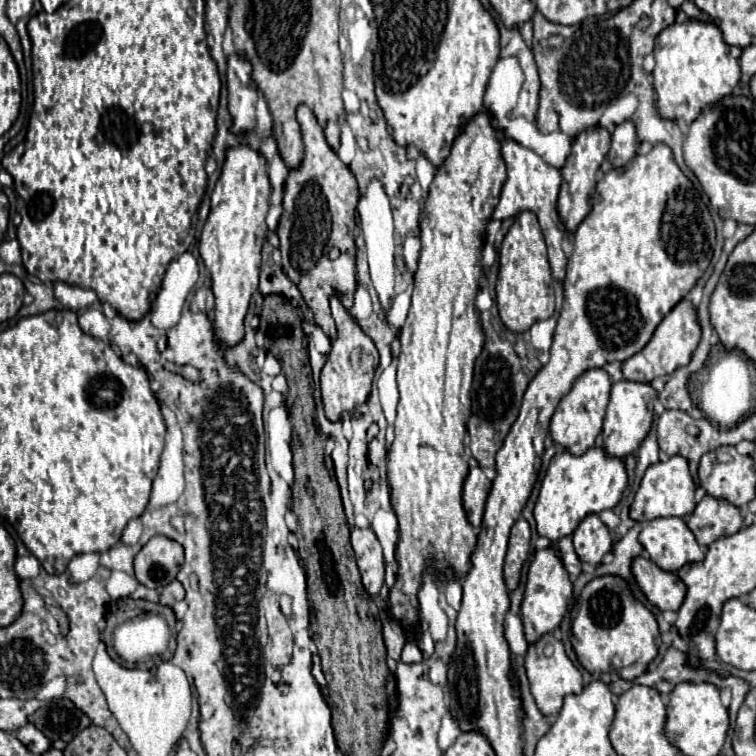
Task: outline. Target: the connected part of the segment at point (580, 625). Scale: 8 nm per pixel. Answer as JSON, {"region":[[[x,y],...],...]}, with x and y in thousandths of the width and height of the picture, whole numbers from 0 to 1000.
{"region":[[[819,761],[787,763],[771,776],[755,806],[755,840],[758,858],[779,890],[798,893],[813,888],[829,901],[848,893],[872,858],[866,813],[837,790],[829,769]]]}

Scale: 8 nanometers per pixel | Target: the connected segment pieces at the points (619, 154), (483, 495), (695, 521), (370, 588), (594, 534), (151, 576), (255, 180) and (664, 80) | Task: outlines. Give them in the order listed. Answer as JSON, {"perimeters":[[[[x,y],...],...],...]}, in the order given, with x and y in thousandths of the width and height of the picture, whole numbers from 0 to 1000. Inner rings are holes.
{"perimeters":[[[[829,157],[813,168],[813,173],[808,179],[808,197],[806,197],[803,208],[811,221],[821,221],[843,205],[843,194],[845,194],[845,184],[840,179],[840,165],[837,165],[837,160]]],[[[626,618],[615,634],[612,644],[612,671],[618,676],[618,684],[628,700],[636,697],[642,663],[649,649],[649,636],[642,631],[636,618]]],[[[933,655],[911,681],[909,694],[922,710],[922,718],[927,724],[938,724],[948,710],[975,705],[983,697],[983,684],[978,671],[964,663]]],[[[475,697],[464,702],[464,721],[472,737],[472,750],[480,763],[480,774],[491,790],[499,790],[504,784],[509,761],[504,721],[491,700],[475,700]]],[[[776,681],[758,705],[758,721],[771,745],[792,747],[798,734],[803,734],[811,724],[811,713],[806,708],[803,694],[792,687],[792,681]]],[[[205,708],[179,734],[179,763],[192,776],[213,782],[234,763],[242,742],[242,724],[234,716]]],[[[316,192],[313,197],[303,197],[292,234],[284,245],[284,253],[279,258],[279,282],[274,287],[274,295],[263,313],[263,337],[269,340],[269,348],[282,369],[282,390],[284,390],[284,422],[282,422],[282,438],[284,438],[284,454],[292,459],[311,459],[321,451],[321,425],[329,409],[332,390],[340,385],[343,377],[343,353],[345,353],[345,329],[353,313],[353,279],[356,279],[356,261],[358,261],[358,242],[353,231],[353,213],[335,197]]],[[[906,25],[903,30],[880,36],[866,52],[866,81],[864,115],[869,126],[869,144],[880,157],[903,157],[909,163],[917,160],[917,155],[922,155],[930,142],[943,139],[943,134],[951,134],[954,128],[970,123],[980,104],[978,81],[967,73],[967,62],[956,54],[954,38],[946,30],[930,30],[922,25]]]]}

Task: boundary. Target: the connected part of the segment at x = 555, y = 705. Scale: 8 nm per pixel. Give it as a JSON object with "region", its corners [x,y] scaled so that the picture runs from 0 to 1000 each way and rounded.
{"region":[[[721,840],[713,848],[700,853],[700,858],[694,864],[694,888],[697,888],[697,898],[702,906],[702,917],[710,927],[710,935],[716,938],[718,946],[724,946],[729,951],[739,943],[747,919],[769,917],[769,911],[771,911],[769,888],[755,877],[755,872],[747,864],[745,851],[739,845],[734,845],[731,840]]]}

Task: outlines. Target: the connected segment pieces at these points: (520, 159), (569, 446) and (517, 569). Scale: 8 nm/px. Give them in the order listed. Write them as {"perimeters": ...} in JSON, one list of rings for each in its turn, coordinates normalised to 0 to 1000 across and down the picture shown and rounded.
{"perimeters":[[[[679,184],[665,187],[663,202],[665,202],[668,218],[671,218],[671,239],[665,245],[663,263],[660,263],[660,271],[655,274],[652,290],[671,290],[671,287],[687,284],[689,279],[705,279],[713,287],[713,295],[716,295],[716,303],[718,303],[718,311],[721,311],[721,319],[726,327],[726,348],[729,348],[731,369],[745,374],[747,353],[750,353],[750,340],[742,329],[747,298],[737,282],[737,258],[739,258],[739,247],[742,247],[742,229],[739,229],[739,224],[724,218],[710,202],[681,189]]],[[[798,485],[774,491],[761,504],[755,517],[742,528],[742,533],[737,536],[737,544],[729,552],[726,573],[729,573],[731,583],[737,589],[747,591],[750,597],[755,597],[758,602],[769,602],[779,591],[784,591],[790,575],[798,567],[798,552],[800,552],[800,541],[806,533],[806,517],[808,517],[808,501]]],[[[689,684],[679,700],[673,713],[673,729],[668,737],[668,771],[671,779],[679,782],[689,769],[689,753],[702,729],[702,694]]]]}

